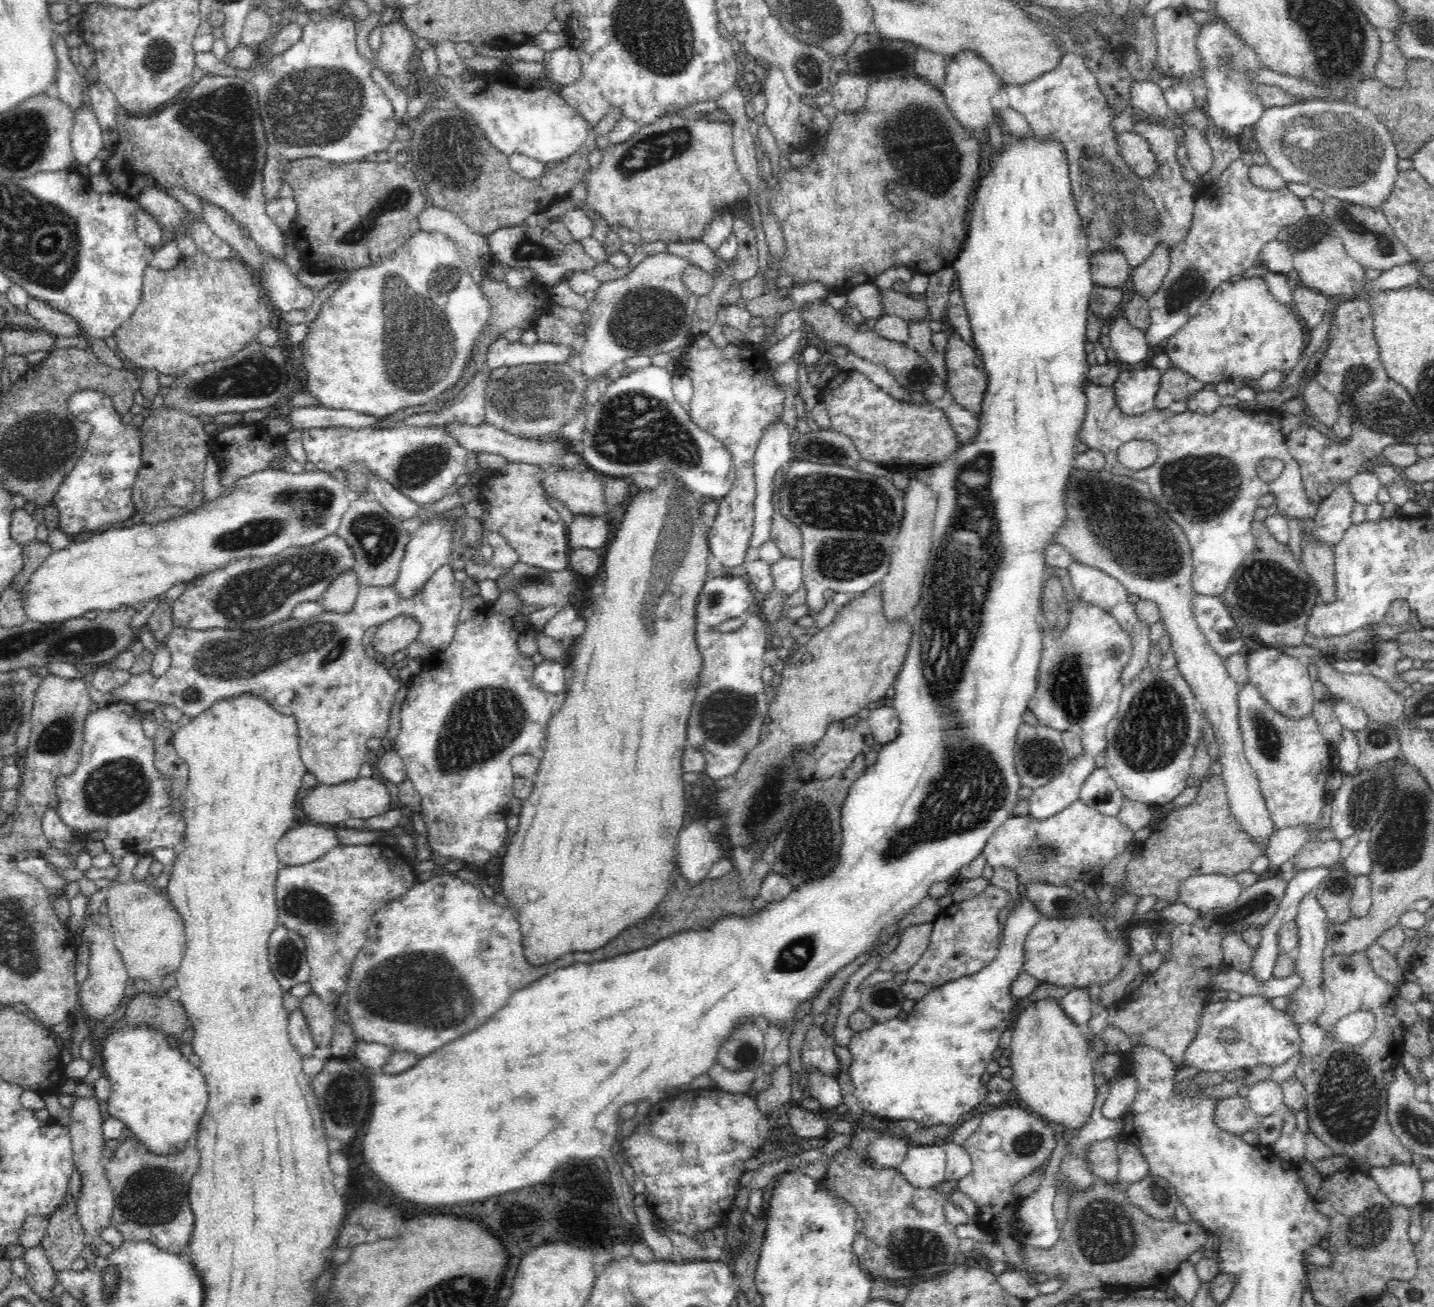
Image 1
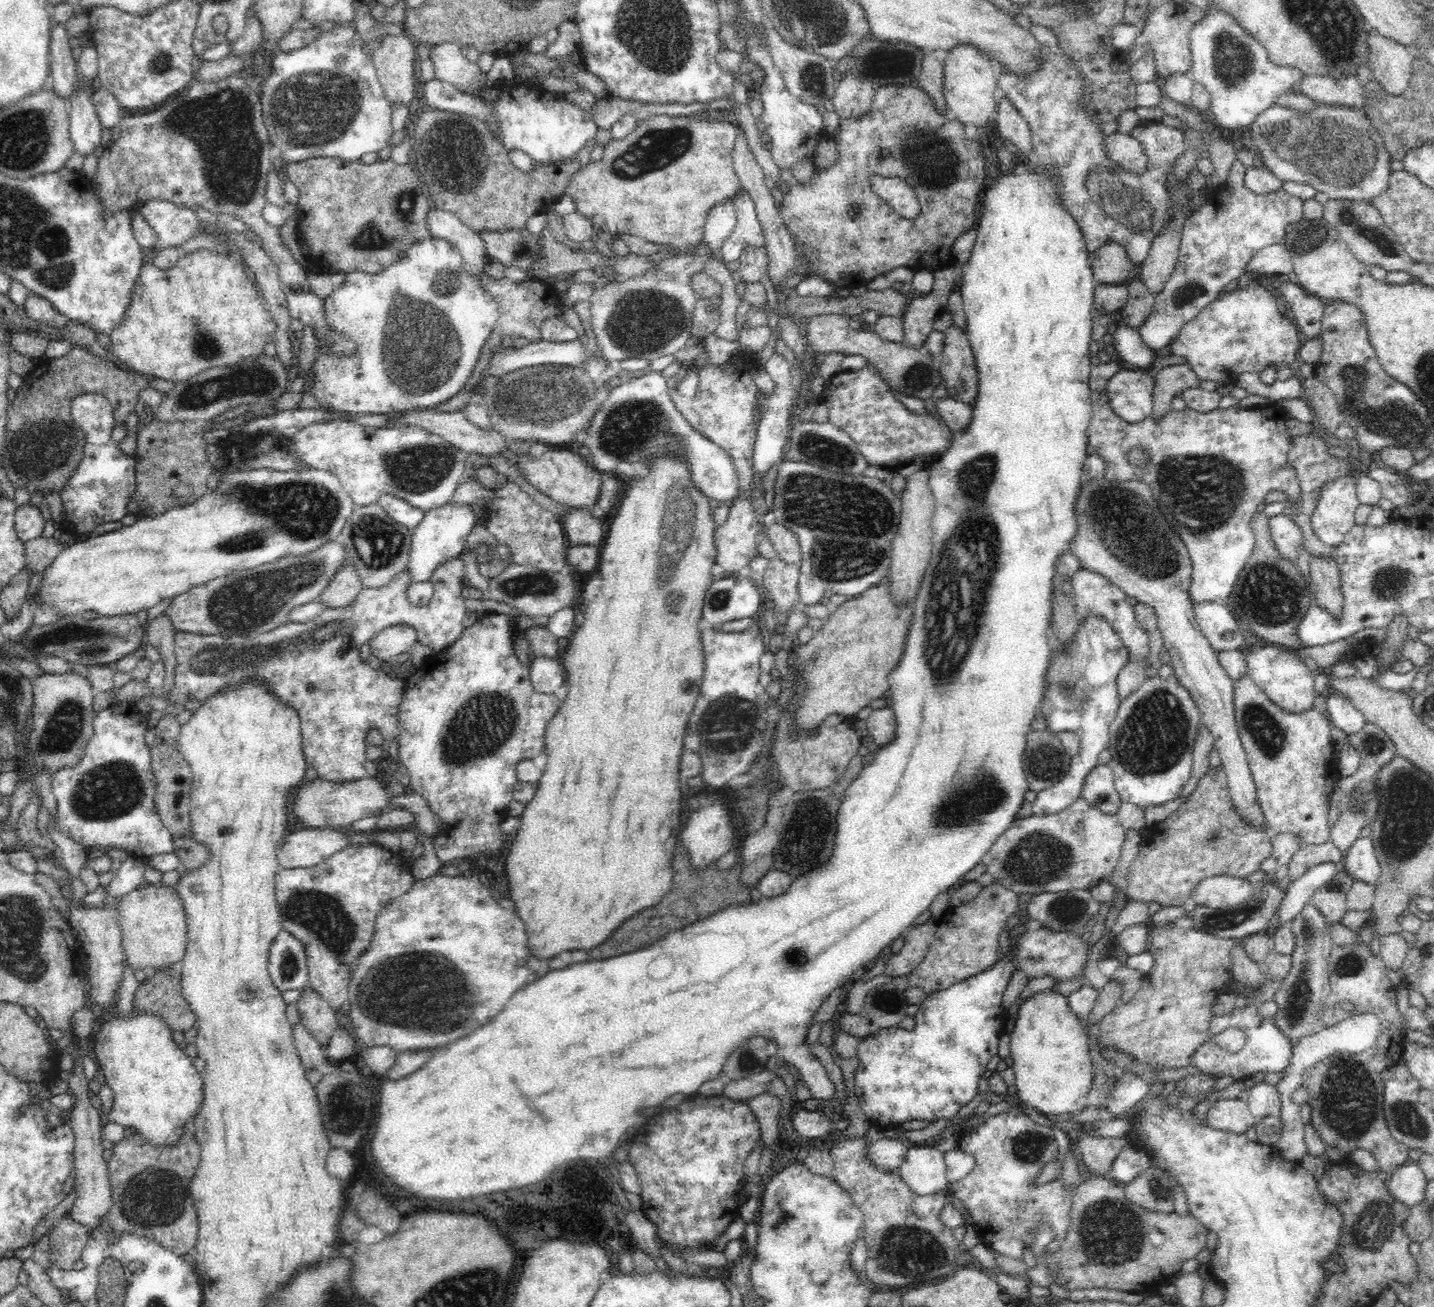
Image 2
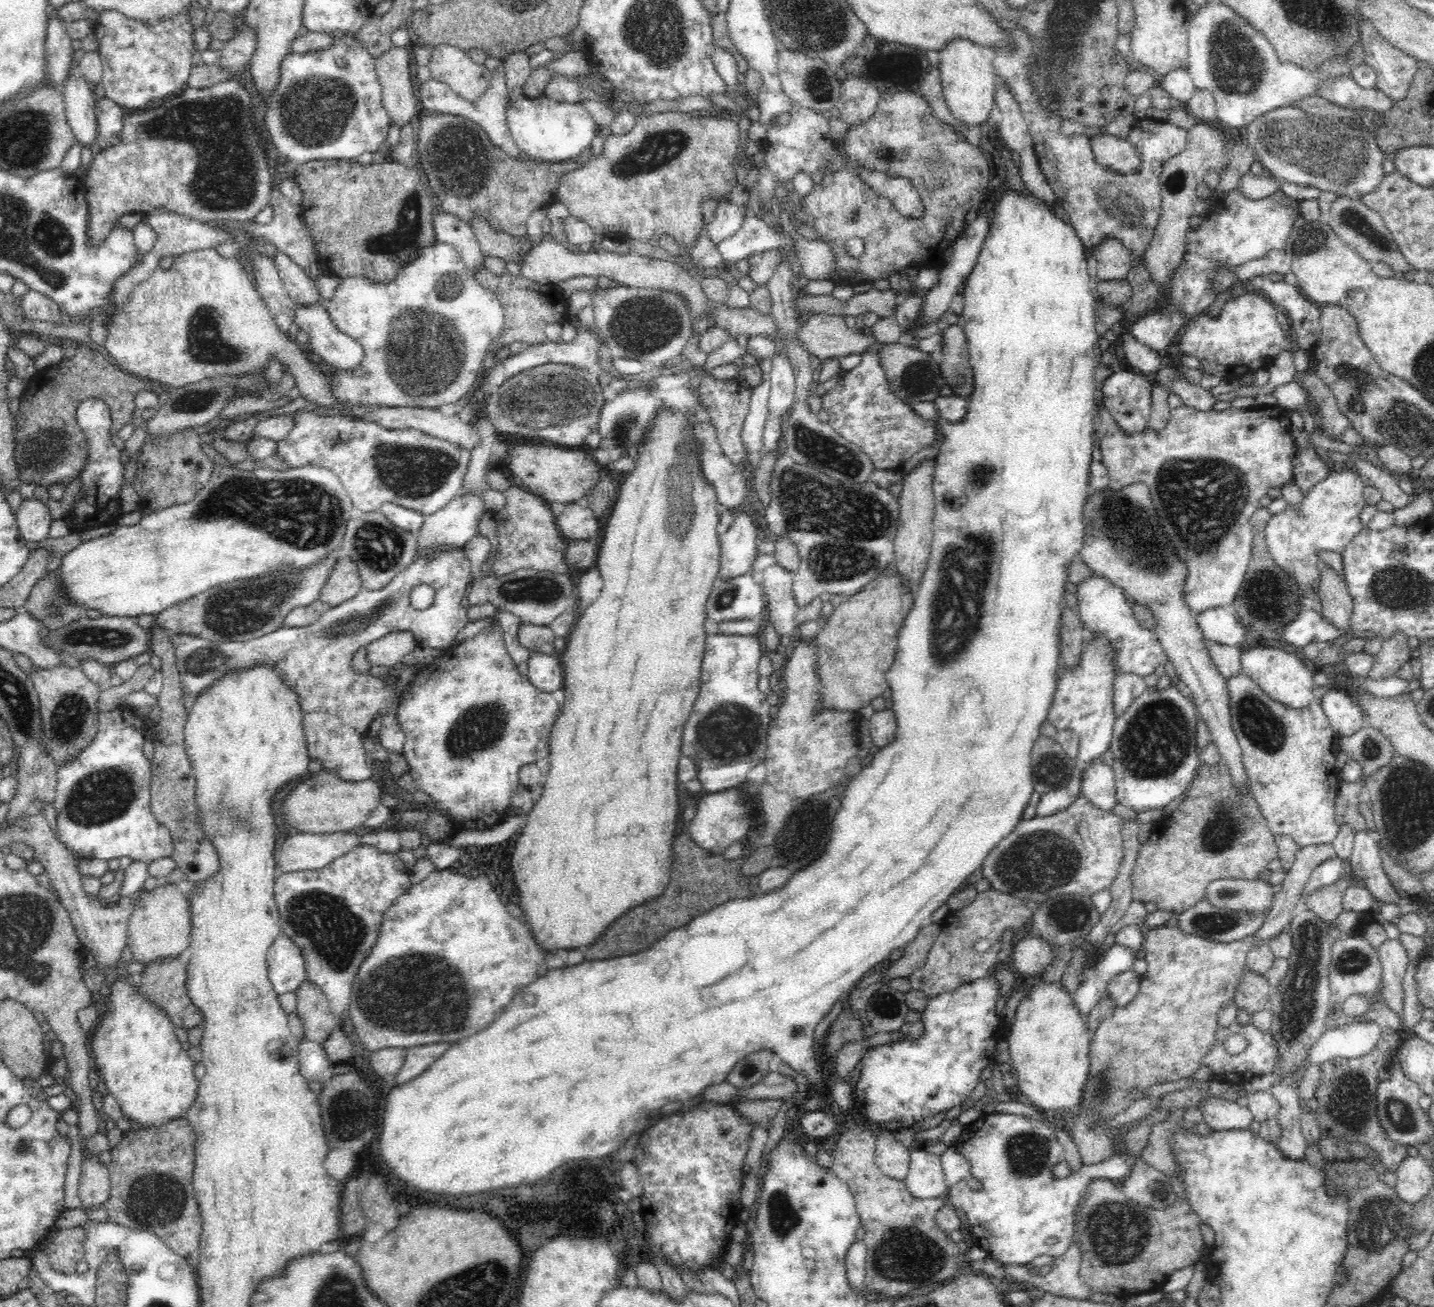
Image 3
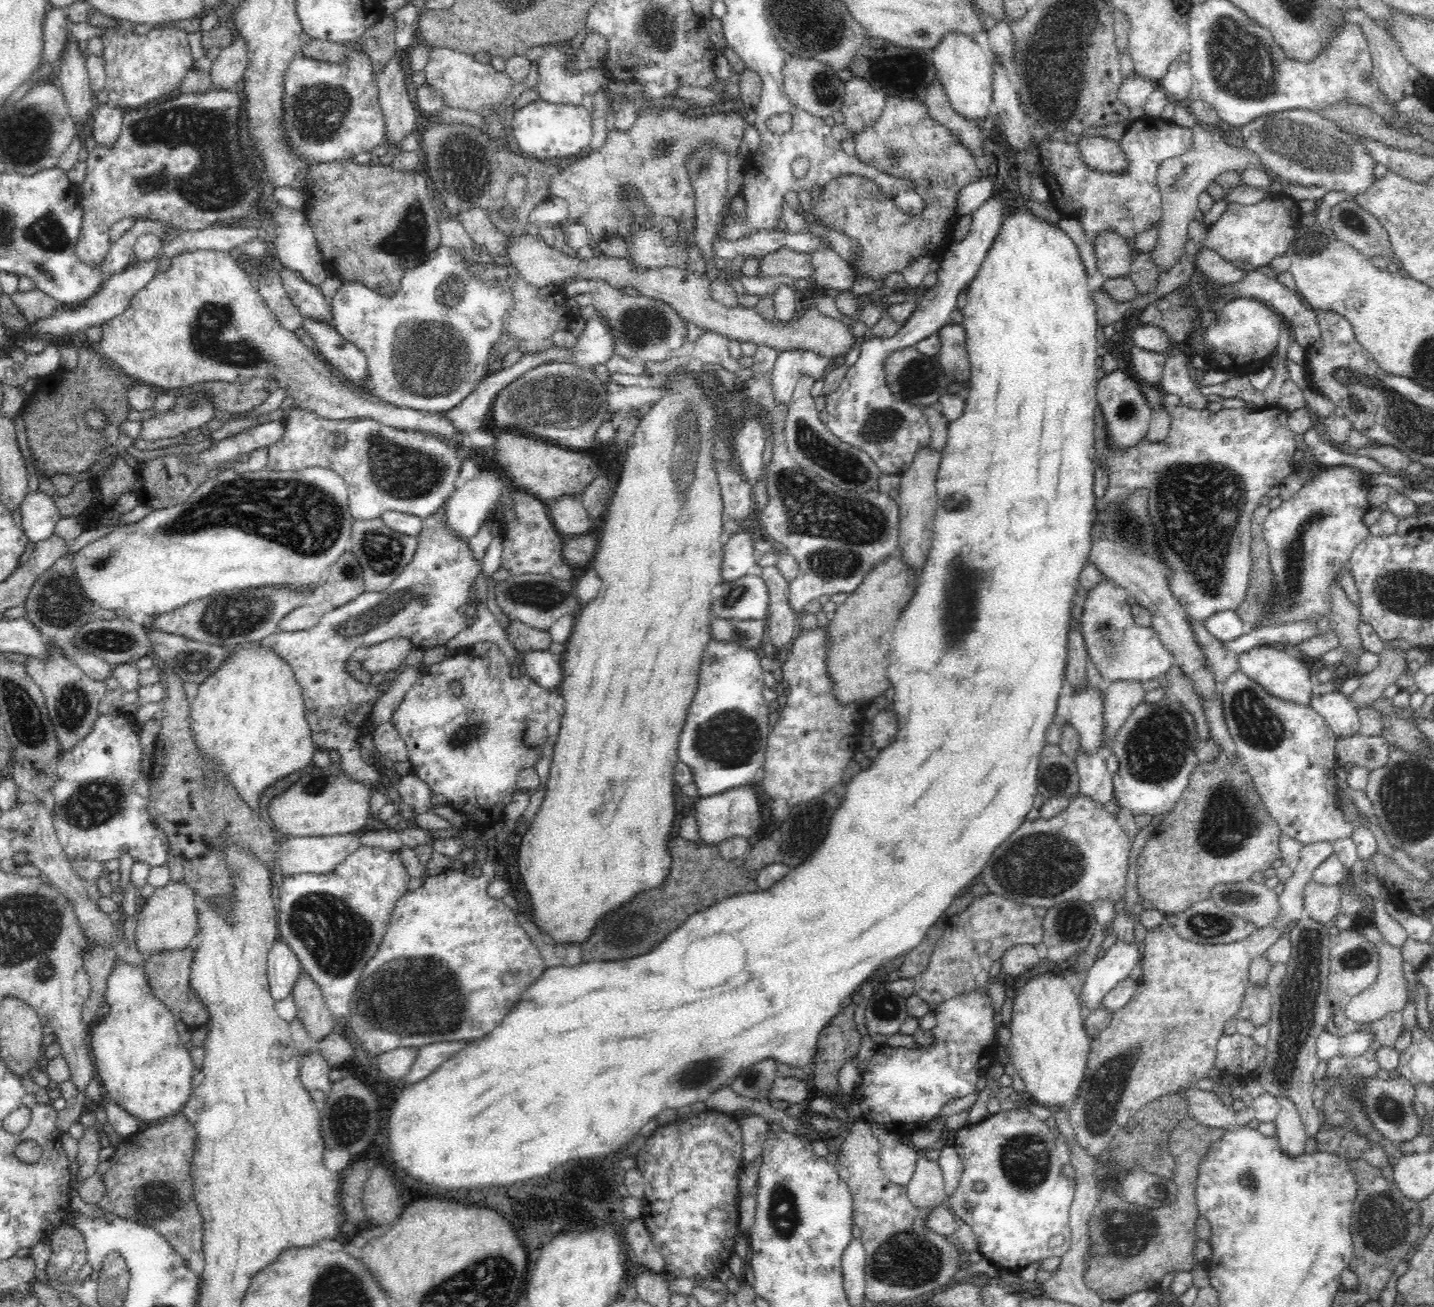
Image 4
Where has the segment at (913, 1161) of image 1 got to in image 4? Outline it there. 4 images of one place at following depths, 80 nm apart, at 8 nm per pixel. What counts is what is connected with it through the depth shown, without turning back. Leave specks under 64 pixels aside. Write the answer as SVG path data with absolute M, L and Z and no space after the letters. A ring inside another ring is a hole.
M920 1151L916 1156L915 1170L907 1183L907 1196L914 1206L940 1206L947 1202L943 1170L939 1161L926 1158Z

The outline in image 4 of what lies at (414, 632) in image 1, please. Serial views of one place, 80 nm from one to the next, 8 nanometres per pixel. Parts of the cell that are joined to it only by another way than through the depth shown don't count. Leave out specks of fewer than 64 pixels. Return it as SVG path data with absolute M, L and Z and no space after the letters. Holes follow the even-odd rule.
M388 638L384 642L367 647L365 659L360 661L360 668L371 675L386 673L404 663L410 649L415 647L409 638Z

